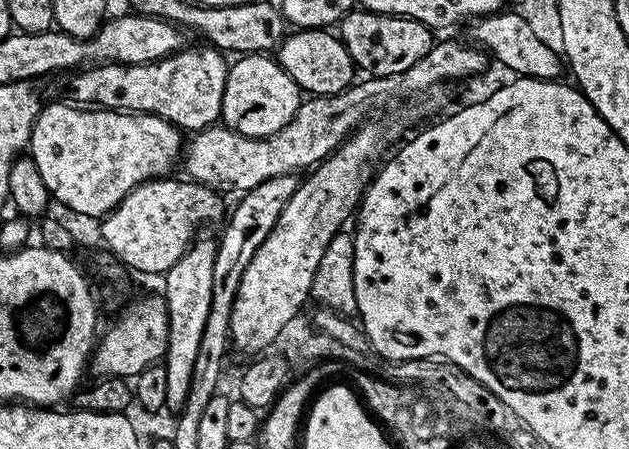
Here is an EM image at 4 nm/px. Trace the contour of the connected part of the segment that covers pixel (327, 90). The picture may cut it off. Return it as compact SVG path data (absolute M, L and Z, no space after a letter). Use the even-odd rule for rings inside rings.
M300 29L283 36L276 49L276 60L279 67L298 84L299 90L306 92L307 89L310 95L327 97L343 93L356 81L352 55L348 55L341 37L326 29Z

